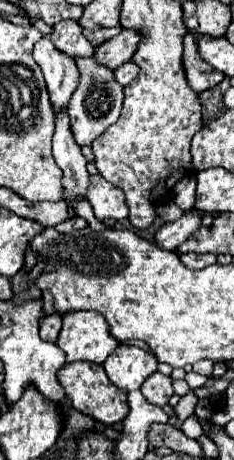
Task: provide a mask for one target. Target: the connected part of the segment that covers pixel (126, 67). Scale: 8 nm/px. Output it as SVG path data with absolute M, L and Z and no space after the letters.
M133 60L121 64L115 72L117 72L117 82L123 82L123 86L127 86L127 84L131 84L135 78L139 78L139 66L137 66Z

